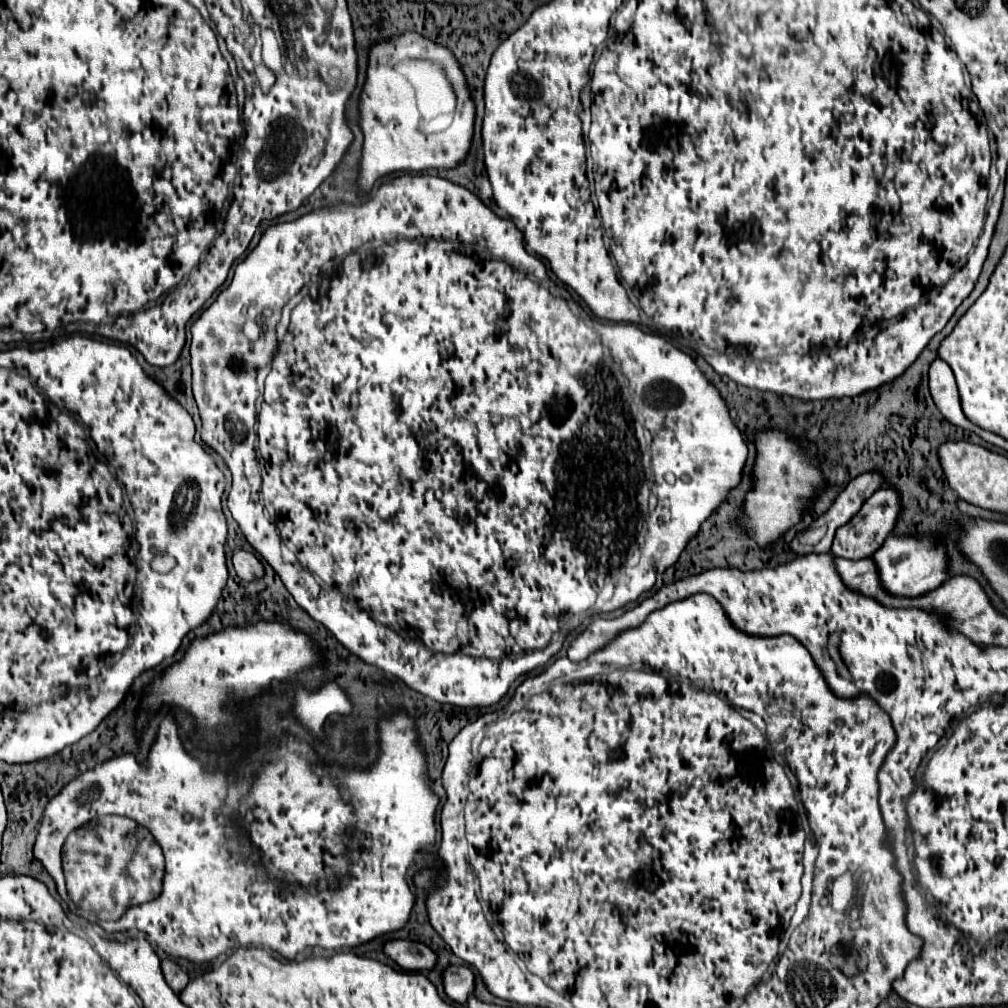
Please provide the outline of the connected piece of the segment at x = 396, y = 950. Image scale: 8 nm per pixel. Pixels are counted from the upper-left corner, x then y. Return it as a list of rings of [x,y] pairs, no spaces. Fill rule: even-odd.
[[[390,940],[384,944],[384,954],[410,972],[430,970],[436,964],[436,954],[422,942],[412,940]]]

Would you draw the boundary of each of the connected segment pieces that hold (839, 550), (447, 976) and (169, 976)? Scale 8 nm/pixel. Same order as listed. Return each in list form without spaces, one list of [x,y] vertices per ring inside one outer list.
[[[880,488],[876,490],[858,510],[858,516],[854,516],[848,524],[844,524],[832,542],[832,552],[838,558],[850,558],[850,560],[862,560],[862,558],[870,558],[888,538],[888,534],[894,528],[896,516],[900,510],[900,502],[898,502],[898,494],[894,488]]]
[[[448,966],[442,972],[444,992],[452,1002],[466,1004],[468,994],[474,990],[474,976],[472,970],[466,966]]]
[[[162,960],[162,972],[164,972],[164,978],[166,978],[168,986],[174,992],[180,992],[188,984],[188,974],[172,960]]]

